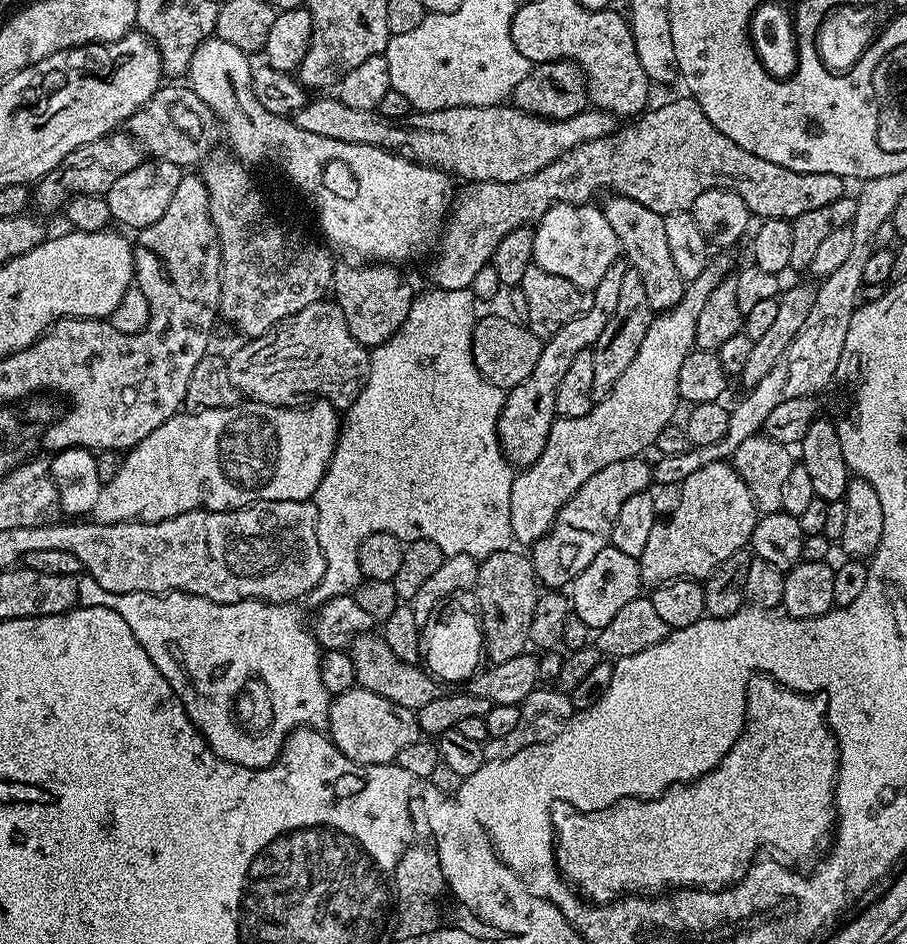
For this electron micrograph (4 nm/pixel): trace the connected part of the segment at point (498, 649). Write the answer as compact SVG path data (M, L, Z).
M505 550L483 557L476 579L476 604L480 608L480 625L484 631L484 654L492 664L525 655L529 647L530 618L538 595L534 566L527 555Z

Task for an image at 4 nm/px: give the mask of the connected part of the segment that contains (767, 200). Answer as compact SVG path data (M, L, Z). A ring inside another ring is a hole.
M691 98L672 100L669 104L660 104L656 109L645 111L629 128L621 127L610 136L603 136L578 145L574 150L562 154L550 166L538 170L538 174L530 174L530 178L522 178L518 182L490 182L482 180L472 182L460 197L454 200L454 207L446 220L446 227L440 237L438 253L440 257L432 268L432 284L446 290L462 290L471 288L478 270L489 267L494 250L498 250L498 242L506 238L512 230L535 225L556 204L587 204L599 194L603 188L611 190L617 196L632 198L634 202L642 202L646 210L654 210L659 216L669 216L675 212L687 212L691 209L694 198L711 188L730 190L746 202L749 213L753 217L760 216L764 220L797 220L806 210L818 210L830 202L838 202L846 194L845 177L838 174L810 174L798 170L786 170L786 166L778 166L774 162L766 162L766 158L758 158L758 154L750 154L750 150L742 150L738 142L730 142L718 126L706 118L702 106Z

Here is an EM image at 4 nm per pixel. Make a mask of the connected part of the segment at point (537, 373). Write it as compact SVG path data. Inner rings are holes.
M618 258L614 261L610 270L602 274L602 282L598 282L598 286L591 289L590 310L586 310L586 314L582 314L578 319L566 322L566 326L562 326L558 334L543 341L544 349L538 358L538 366L534 366L530 378L526 378L526 382L518 386L507 389L496 433L505 458L517 469L523 470L538 462L538 454L542 454L546 446L552 421L557 419L554 398L558 394L558 382L562 382L562 377L566 375L566 370L570 362L574 362L575 356L589 351L602 334L602 330L606 330L606 322L610 322L614 310L618 310L618 293L622 287L622 278L628 269L629 265L623 259Z

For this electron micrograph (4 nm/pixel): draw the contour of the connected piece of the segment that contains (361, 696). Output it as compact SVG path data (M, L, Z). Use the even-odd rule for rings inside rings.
M362 687L331 697L328 706L327 735L337 750L359 764L390 764L410 742L421 739L415 711L390 702Z

